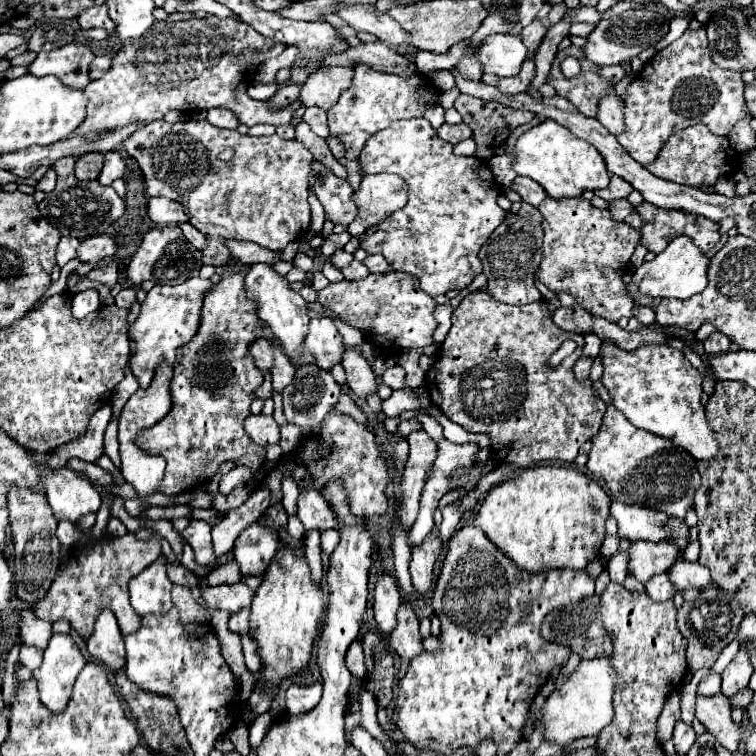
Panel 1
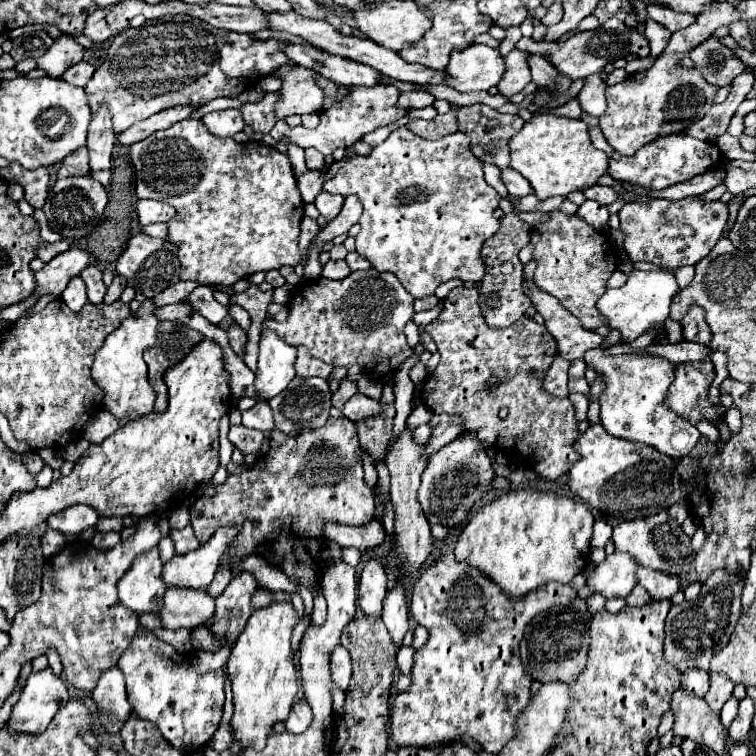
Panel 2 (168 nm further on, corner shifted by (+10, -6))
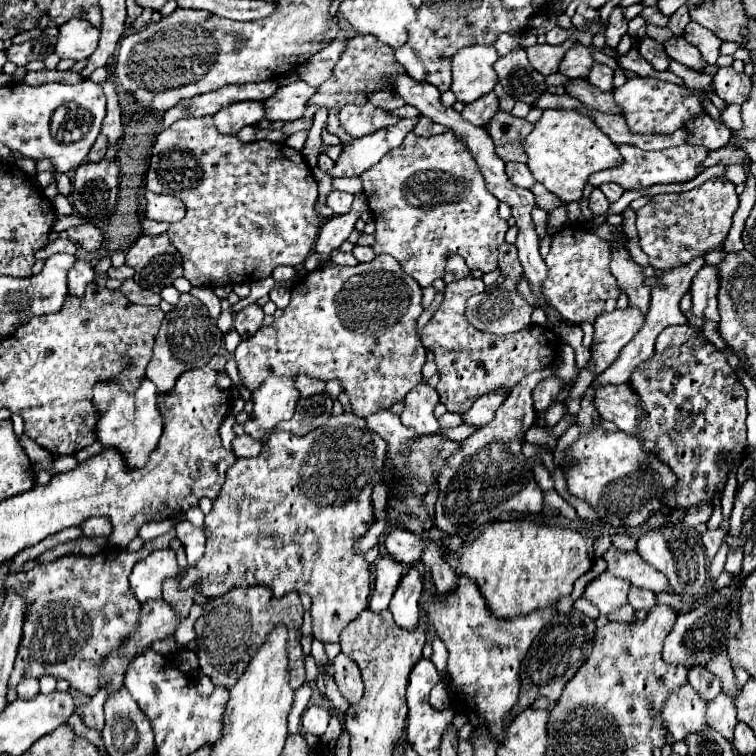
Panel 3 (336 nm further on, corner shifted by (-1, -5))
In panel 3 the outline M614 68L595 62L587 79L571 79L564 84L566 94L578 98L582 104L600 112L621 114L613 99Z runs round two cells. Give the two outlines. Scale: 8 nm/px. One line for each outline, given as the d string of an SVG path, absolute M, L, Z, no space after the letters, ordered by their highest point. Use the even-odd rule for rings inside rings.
M595 62L587 80L592 87L596 87L599 92L613 92L614 84L612 84L614 68L609 68L606 64Z
M571 79L564 84L566 94L578 98L582 104L600 112L621 114L613 99L613 92L599 92L587 79Z

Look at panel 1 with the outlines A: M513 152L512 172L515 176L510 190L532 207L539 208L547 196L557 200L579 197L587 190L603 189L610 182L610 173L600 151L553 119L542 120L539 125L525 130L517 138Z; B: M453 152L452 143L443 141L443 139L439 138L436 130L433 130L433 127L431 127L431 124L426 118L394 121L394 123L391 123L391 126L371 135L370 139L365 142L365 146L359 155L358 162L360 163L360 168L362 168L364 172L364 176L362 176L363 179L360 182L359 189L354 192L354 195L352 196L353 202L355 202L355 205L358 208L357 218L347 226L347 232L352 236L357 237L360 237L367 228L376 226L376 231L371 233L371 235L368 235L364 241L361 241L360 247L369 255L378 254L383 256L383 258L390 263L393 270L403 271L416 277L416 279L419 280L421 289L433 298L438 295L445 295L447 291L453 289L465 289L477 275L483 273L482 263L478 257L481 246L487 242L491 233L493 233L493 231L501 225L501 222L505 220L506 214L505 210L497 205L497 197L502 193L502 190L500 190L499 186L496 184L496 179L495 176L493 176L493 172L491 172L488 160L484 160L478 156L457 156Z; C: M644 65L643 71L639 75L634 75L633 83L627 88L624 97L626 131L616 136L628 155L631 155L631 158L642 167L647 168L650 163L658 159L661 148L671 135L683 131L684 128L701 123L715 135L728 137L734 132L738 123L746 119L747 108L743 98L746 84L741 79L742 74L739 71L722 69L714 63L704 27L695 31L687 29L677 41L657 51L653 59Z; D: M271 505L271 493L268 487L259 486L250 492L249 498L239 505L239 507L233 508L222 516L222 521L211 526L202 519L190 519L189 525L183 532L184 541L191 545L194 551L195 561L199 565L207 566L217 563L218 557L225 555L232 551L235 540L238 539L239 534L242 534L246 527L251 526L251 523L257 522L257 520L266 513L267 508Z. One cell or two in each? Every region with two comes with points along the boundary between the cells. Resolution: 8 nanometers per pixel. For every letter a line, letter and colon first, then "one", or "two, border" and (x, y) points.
A: two, border (515, 175), (524, 175), (532, 178), (548, 195)
B: two, border (364, 175), (381, 172), (394, 173), (407, 185), (406, 202), (375, 225)
C: one
D: two, border (212, 526), (211, 542), (213, 551), (218, 556)

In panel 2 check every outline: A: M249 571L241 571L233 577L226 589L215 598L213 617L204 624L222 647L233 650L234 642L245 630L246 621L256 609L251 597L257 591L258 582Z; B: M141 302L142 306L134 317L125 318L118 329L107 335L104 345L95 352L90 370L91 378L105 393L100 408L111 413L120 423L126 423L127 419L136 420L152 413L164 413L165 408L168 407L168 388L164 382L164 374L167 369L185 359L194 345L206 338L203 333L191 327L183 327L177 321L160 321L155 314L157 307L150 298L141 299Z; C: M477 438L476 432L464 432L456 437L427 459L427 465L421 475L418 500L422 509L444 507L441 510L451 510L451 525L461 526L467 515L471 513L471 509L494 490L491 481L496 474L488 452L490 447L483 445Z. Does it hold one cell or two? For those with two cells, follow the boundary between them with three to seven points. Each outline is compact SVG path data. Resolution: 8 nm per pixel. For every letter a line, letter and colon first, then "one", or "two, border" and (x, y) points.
A: one
B: two, border (161, 321), (156, 330), (156, 342), (143, 352), (148, 383), (155, 393), (153, 412)
C: one

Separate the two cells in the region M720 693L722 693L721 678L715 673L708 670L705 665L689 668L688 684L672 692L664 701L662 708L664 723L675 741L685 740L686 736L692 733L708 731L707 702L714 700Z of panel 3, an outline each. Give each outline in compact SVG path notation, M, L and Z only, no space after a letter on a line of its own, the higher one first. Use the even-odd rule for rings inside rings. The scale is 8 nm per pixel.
M698 665L689 668L688 683L690 683L700 693L700 697L707 702L711 702L722 693L721 678L705 665Z
M690 684L677 688L662 708L668 732L675 741L685 740L692 733L708 731L707 703Z

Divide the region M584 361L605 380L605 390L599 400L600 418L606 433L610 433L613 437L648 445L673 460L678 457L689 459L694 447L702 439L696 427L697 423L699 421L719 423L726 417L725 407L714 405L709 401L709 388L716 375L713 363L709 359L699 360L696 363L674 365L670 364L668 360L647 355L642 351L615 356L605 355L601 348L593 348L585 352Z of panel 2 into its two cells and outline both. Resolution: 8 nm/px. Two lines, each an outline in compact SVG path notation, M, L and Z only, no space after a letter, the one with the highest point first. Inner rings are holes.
M601 348L585 352L584 361L605 380L606 386L600 395L599 405L601 424L606 433L653 447L673 460L691 457L694 447L702 439L696 425L679 417L664 404L665 394L673 383L674 364L642 351L629 355L605 355Z
M709 359L699 360L696 363L674 365L673 383L665 394L664 404L667 409L673 410L679 417L697 425L699 421L719 423L726 417L725 407L714 405L709 401L709 388L715 379L715 368Z

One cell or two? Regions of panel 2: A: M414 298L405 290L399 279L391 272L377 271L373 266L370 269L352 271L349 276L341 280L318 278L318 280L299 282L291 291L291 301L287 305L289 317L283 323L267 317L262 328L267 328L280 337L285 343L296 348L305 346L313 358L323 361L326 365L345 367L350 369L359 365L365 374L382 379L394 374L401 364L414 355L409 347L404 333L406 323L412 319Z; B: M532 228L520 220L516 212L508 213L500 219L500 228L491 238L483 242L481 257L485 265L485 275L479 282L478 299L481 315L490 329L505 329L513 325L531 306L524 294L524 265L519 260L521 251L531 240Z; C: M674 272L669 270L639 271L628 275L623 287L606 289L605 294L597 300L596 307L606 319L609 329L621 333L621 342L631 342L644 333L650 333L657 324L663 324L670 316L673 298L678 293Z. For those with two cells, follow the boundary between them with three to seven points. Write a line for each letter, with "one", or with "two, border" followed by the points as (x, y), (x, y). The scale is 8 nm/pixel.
A: one
B: one
C: one

